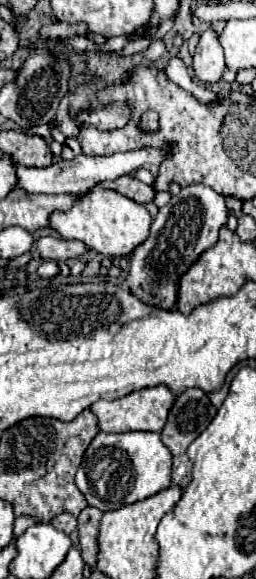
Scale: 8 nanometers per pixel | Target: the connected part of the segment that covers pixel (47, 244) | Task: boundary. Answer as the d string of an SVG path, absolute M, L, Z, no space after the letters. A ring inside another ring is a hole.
M53 236L39 238L35 246L41 258L55 260L55 262L79 258L81 254L87 252L85 244L77 244L77 240L63 240L63 238L53 238Z

